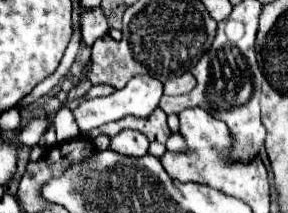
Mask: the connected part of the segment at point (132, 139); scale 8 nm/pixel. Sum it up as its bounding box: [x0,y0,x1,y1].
[111,131,149,157]

